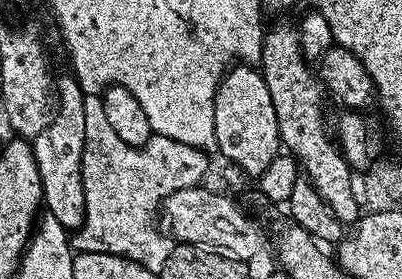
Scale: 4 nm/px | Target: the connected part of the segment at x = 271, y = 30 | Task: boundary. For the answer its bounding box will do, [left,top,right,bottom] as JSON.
[261,24,361,226]

